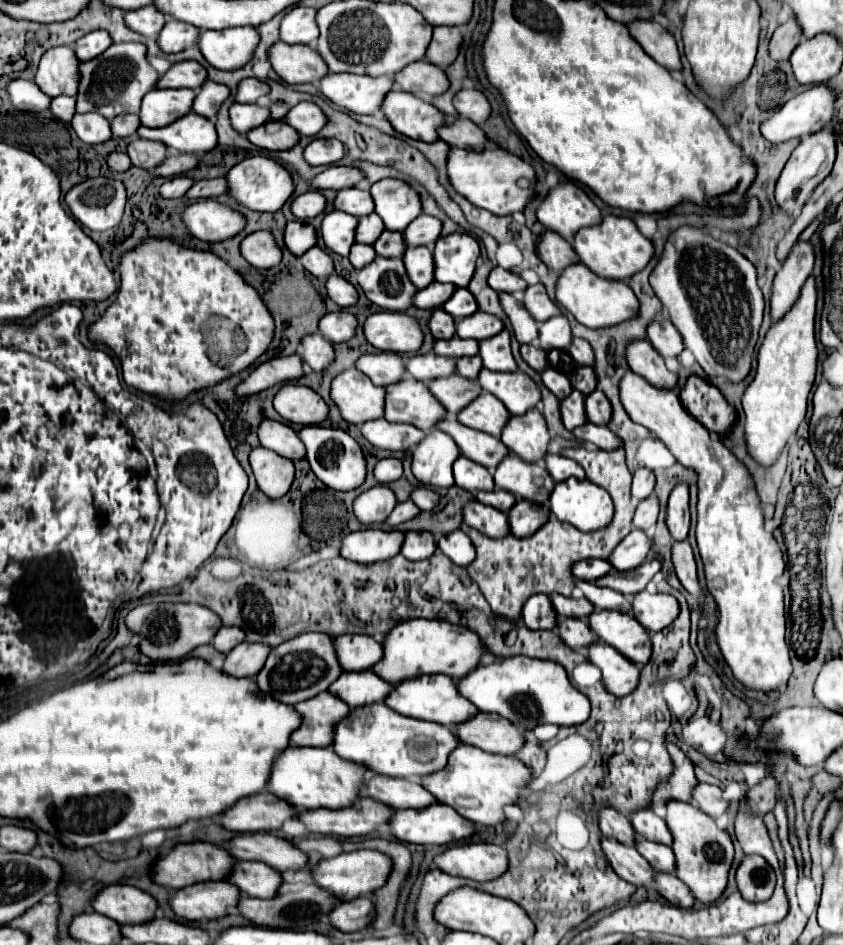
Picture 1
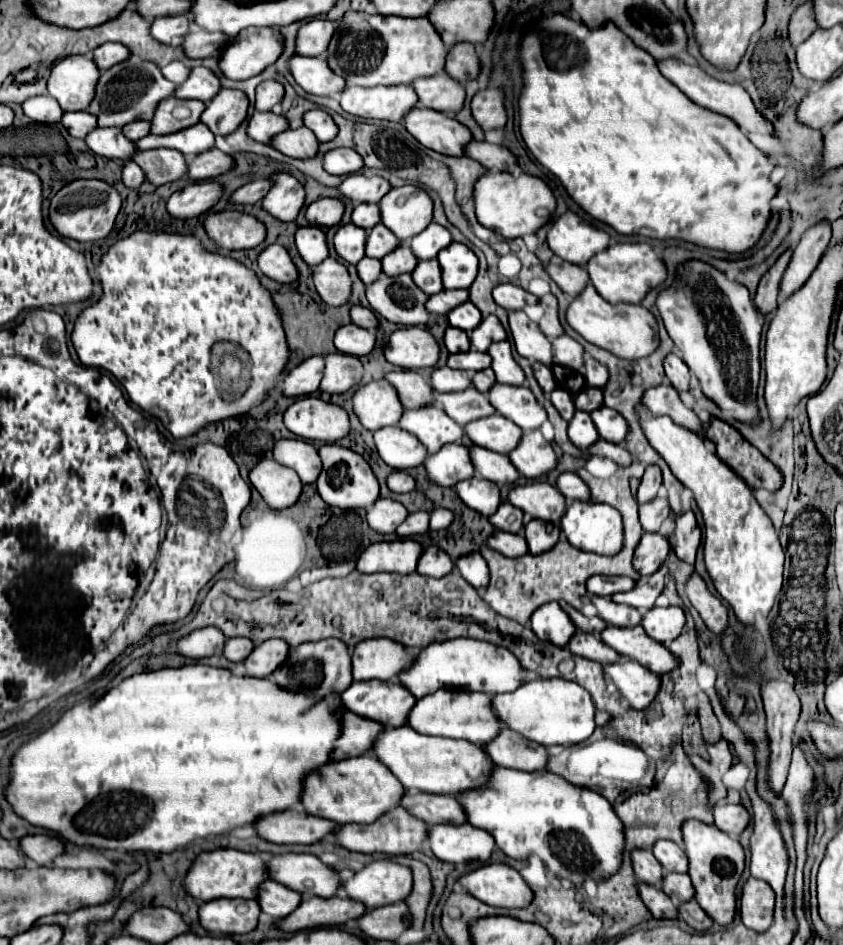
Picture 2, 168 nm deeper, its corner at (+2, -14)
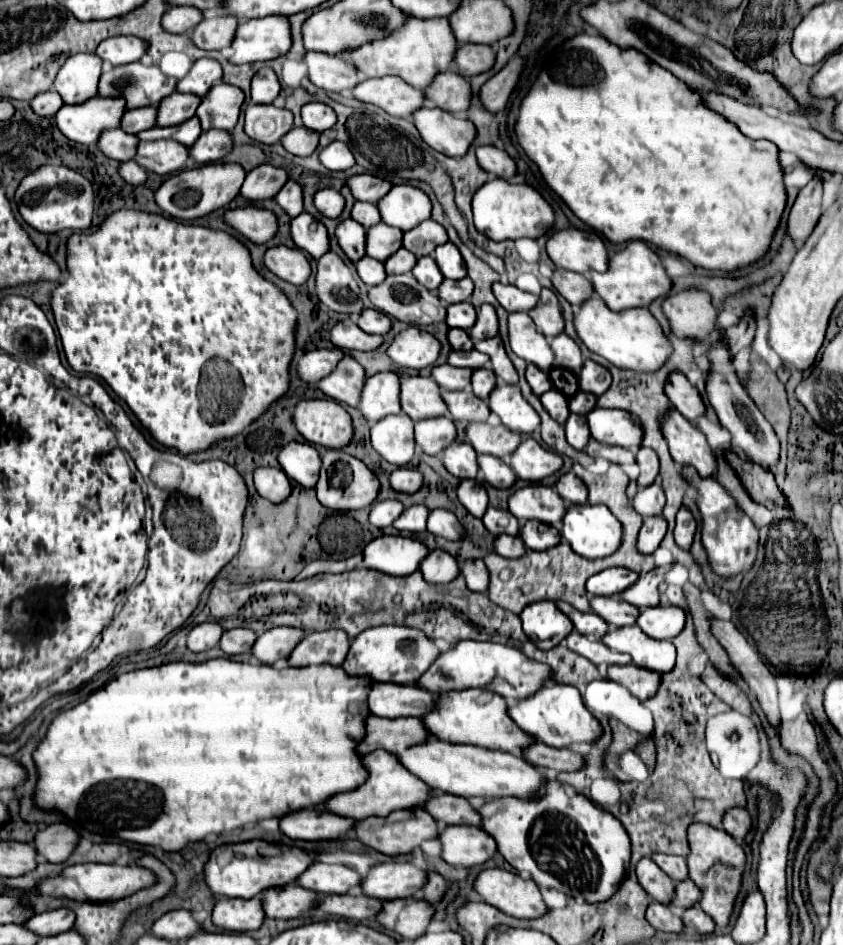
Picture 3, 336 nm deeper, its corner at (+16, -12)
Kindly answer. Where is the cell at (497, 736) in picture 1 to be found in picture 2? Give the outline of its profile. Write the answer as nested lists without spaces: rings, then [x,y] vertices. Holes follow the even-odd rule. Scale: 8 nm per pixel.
[[[502,727],[500,733],[482,745],[490,761],[498,767],[512,767],[520,771],[540,771],[548,761],[544,745],[528,741],[526,737]]]

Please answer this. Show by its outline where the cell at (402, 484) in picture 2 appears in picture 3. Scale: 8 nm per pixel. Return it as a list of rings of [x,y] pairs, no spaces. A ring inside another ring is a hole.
[[[398,467],[398,469],[390,475],[390,485],[392,485],[392,489],[396,489],[396,491],[400,491],[400,493],[416,493],[418,489],[422,489],[424,477],[422,477],[422,473],[416,471],[416,469]]]

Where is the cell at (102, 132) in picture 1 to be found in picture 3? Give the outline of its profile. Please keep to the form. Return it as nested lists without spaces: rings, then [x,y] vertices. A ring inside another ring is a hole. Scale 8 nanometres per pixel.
[[[108,129],[102,133],[100,141],[98,141],[98,149],[116,161],[130,161],[136,155],[136,147],[138,147],[138,135],[126,133],[122,129]]]

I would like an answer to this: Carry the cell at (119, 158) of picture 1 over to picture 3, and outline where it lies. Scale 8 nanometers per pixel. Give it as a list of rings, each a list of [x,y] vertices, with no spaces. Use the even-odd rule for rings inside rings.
[[[126,161],[120,165],[120,175],[126,183],[130,185],[142,185],[148,179],[148,173],[144,171],[144,167],[140,167],[136,161]]]

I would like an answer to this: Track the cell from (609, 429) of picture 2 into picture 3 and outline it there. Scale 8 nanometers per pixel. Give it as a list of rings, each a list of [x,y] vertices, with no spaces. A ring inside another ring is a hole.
[[[596,407],[592,413],[586,415],[586,419],[592,437],[604,445],[640,447],[642,443],[640,421],[632,417],[628,411]]]

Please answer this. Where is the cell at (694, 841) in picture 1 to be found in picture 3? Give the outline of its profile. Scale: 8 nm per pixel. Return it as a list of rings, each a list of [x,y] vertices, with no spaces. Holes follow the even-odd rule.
[[[692,823],[688,827],[688,841],[690,841],[688,871],[690,871],[690,879],[702,889],[700,907],[714,919],[718,929],[726,929],[734,911],[740,885],[742,885],[746,853],[732,835],[728,835],[720,827],[712,827],[706,823]]]

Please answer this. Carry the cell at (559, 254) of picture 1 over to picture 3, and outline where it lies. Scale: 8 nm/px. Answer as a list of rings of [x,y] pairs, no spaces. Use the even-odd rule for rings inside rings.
[[[556,269],[552,275],[552,283],[554,283],[556,291],[564,299],[568,299],[574,307],[580,307],[584,301],[588,301],[594,295],[594,287],[592,287],[590,279],[584,275],[578,275],[574,271]]]

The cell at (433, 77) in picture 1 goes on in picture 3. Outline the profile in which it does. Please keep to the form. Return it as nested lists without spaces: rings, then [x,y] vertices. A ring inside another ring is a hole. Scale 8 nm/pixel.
[[[456,71],[438,73],[434,83],[424,91],[424,95],[432,105],[456,117],[466,117],[470,109],[470,101],[472,101],[470,81],[464,79]]]

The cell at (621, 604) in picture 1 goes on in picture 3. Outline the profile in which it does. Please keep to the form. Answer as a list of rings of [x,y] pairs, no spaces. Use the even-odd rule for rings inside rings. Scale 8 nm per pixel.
[[[592,597],[590,605],[592,605],[594,613],[598,613],[612,627],[634,625],[640,615],[638,607],[626,603],[624,599],[618,599],[618,597]]]

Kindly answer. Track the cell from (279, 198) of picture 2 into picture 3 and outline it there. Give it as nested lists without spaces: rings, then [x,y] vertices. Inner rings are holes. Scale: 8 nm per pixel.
[[[288,181],[284,185],[284,189],[276,195],[278,205],[290,215],[290,217],[298,217],[304,211],[304,197],[302,197],[302,187],[298,181]]]

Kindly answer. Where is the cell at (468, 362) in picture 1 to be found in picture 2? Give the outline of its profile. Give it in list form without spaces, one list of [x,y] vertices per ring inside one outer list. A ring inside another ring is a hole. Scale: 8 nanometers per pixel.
[[[482,369],[482,371],[478,371],[478,373],[474,373],[474,377],[472,377],[472,385],[480,391],[480,393],[486,393],[492,385],[494,385],[494,373],[490,371],[490,369]]]

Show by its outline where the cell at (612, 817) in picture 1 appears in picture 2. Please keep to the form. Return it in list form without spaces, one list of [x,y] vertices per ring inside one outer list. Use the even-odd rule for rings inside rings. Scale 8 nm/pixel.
[[[634,849],[630,859],[632,859],[632,869],[640,881],[656,885],[658,879],[662,879],[662,865],[654,859],[652,851]]]

